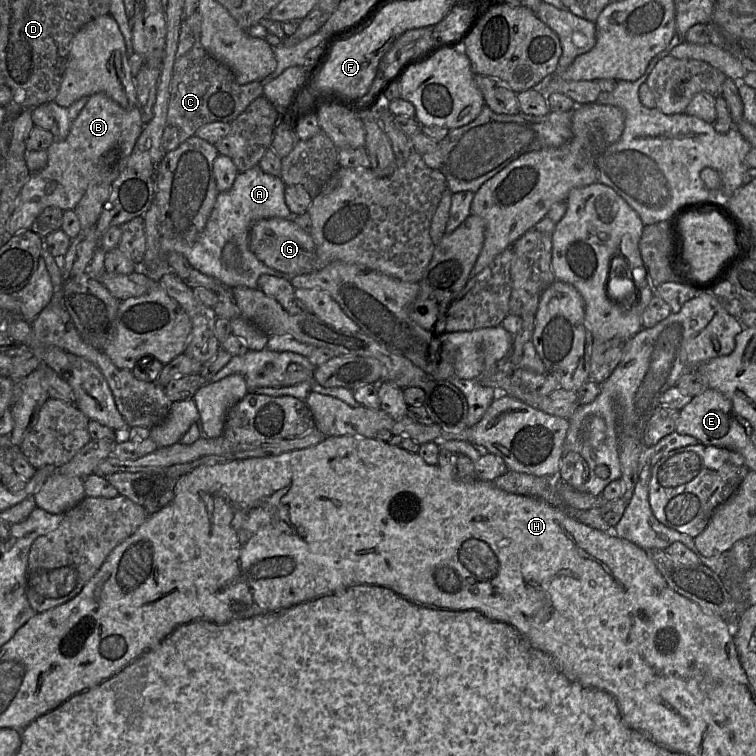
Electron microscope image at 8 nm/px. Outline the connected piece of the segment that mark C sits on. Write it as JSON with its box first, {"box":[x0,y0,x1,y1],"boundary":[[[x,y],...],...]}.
{"box":[162,10,263,152],"boundary":[[[198,10],[181,22],[178,48],[170,82],[167,118],[162,135],[162,148],[165,152],[175,149],[186,139],[195,135],[195,131],[206,123],[213,121],[231,123],[256,98],[263,95],[261,81],[239,84],[232,70],[204,49],[201,44],[201,24],[202,17]]]}

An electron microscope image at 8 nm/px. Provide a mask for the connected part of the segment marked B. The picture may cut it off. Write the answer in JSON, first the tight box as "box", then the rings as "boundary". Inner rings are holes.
{"box":[8,93,144,235],"boundary":[[[104,93],[91,95],[73,121],[67,136],[63,140],[54,139],[46,149],[46,166],[30,173],[8,220],[8,232],[14,235],[29,230],[47,207],[73,210],[88,188],[101,183],[112,184],[125,168],[144,125],[138,105],[125,109]]]}

